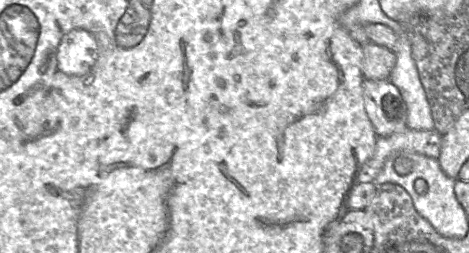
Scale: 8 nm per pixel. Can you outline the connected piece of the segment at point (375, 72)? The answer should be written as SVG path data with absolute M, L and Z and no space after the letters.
M373 42L362 45L362 71L366 79L388 80L396 64L395 54L384 46Z

